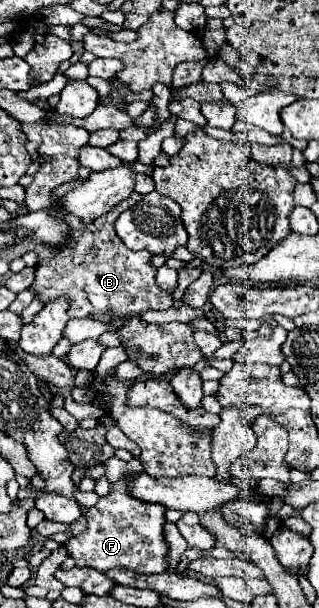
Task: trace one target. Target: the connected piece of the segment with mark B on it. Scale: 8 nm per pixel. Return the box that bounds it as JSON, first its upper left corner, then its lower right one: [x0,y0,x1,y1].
[32,194,174,324]

